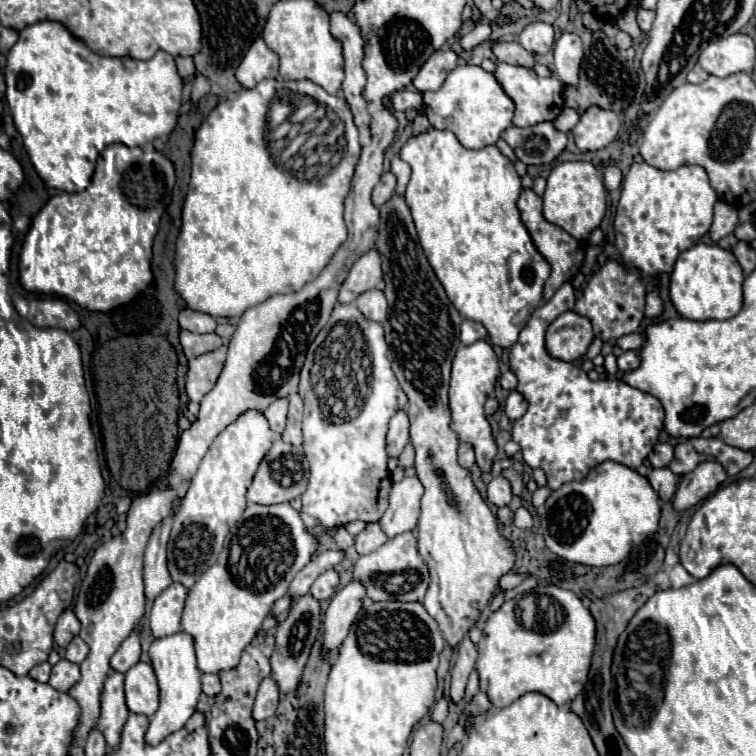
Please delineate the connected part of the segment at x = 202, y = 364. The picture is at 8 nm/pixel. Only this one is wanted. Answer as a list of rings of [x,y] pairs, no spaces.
[[[226,345],[188,361],[186,393],[190,401],[202,401],[202,397],[216,385],[224,361],[226,361]]]

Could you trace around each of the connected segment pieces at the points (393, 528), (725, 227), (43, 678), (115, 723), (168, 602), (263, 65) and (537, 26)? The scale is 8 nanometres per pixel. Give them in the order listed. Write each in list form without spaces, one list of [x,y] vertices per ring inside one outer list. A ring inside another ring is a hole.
[[[404,477],[400,483],[392,485],[388,507],[380,519],[382,531],[388,539],[412,531],[418,523],[418,501],[422,497],[422,483],[418,477]]]
[[[718,201],[714,205],[714,221],[712,221],[712,227],[710,227],[710,239],[716,243],[718,239],[730,235],[734,231],[736,223],[738,223],[736,207],[726,205],[724,201]]]
[[[40,663],[40,665],[36,665],[36,667],[30,671],[30,677],[36,679],[36,681],[40,681],[40,683],[46,683],[48,677],[50,677],[50,669],[52,669],[50,663]]]
[[[110,673],[102,693],[102,717],[98,719],[98,729],[106,733],[106,743],[110,747],[118,745],[118,733],[130,715],[124,701],[124,673]]]
[[[172,583],[160,597],[154,599],[152,605],[152,615],[150,615],[150,627],[154,637],[166,637],[178,633],[180,627],[180,617],[186,605],[188,589],[184,585]]]
[[[258,39],[236,69],[236,79],[244,89],[252,89],[268,77],[278,77],[278,55],[270,53],[270,49],[266,49],[266,43]]]
[[[542,21],[526,25],[520,33],[520,45],[530,53],[548,53],[554,45],[554,27]]]

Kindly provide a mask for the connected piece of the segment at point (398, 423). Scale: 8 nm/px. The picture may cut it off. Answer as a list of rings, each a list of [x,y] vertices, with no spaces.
[[[398,411],[392,419],[390,419],[390,427],[388,427],[388,435],[386,435],[386,453],[388,457],[398,457],[402,453],[402,449],[408,443],[408,417],[404,411]]]

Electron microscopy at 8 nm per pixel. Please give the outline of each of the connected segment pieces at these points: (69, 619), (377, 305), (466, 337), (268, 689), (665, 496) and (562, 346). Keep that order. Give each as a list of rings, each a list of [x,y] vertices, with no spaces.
[[[66,609],[66,611],[60,615],[58,623],[56,623],[54,641],[58,643],[58,647],[66,647],[66,645],[72,641],[72,637],[78,635],[78,631],[80,631],[80,621],[78,621],[78,617],[74,615],[72,609]]]
[[[372,289],[372,291],[362,293],[362,295],[356,299],[356,307],[358,307],[360,313],[362,313],[366,319],[370,319],[370,321],[376,321],[376,323],[384,323],[384,321],[386,321],[388,303],[386,303],[384,293],[378,291],[378,289]]]
[[[462,321],[462,327],[460,327],[460,341],[462,345],[472,345],[474,341],[480,341],[480,339],[486,339],[486,329],[484,325],[476,323],[476,321]]]
[[[270,675],[264,677],[264,681],[258,687],[258,695],[256,695],[252,717],[256,721],[262,721],[266,717],[272,717],[274,711],[276,711],[276,707],[278,707],[278,697],[280,697],[278,683]]]
[[[652,469],[652,473],[648,475],[648,481],[650,485],[656,489],[656,493],[660,495],[662,501],[670,501],[674,497],[674,491],[676,491],[676,475],[670,473],[670,469]]]
[[[566,311],[550,323],[546,331],[546,349],[554,359],[576,361],[586,353],[592,339],[590,321],[574,311]]]

